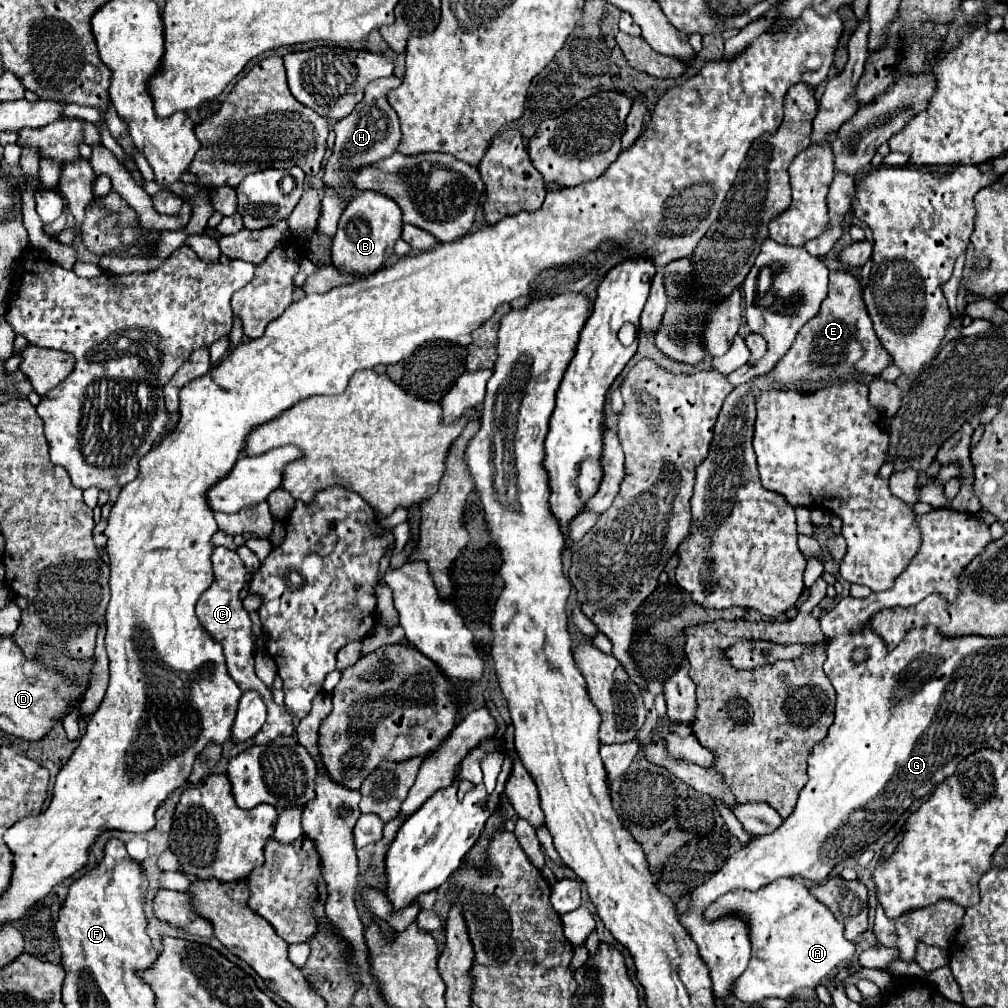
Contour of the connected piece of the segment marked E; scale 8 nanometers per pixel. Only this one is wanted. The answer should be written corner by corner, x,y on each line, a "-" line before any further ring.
835,271
829,275
829,295
823,301
817,317
813,317
797,335
787,355
775,365
769,377
779,387
793,387
801,379
831,383
833,379
845,379
853,373
867,373
877,377
889,363
889,353
879,343
873,323
867,315
859,279
847,271

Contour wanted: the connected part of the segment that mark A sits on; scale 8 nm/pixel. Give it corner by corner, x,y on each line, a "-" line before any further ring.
781,877
759,891
733,891
723,897
719,897
711,907
707,907
705,917
709,921
717,921
719,917
743,917
749,927
749,939
751,939
751,959
749,967
745,969
743,975
737,977
733,985
733,995
743,1001
743,1003
759,1003
767,997
789,997
797,989
811,987
815,989
821,979
825,979
829,973
833,973
841,961
849,961
855,953
855,945
843,937
843,925
821,905
809,889
799,883
797,879

